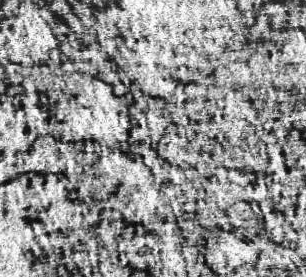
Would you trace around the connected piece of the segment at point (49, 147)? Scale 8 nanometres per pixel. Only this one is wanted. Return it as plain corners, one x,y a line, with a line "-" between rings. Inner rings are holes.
49,135
39,137
27,159
25,159
25,169
29,173
61,173
63,171
63,155
59,149
59,143
55,139
51,139

